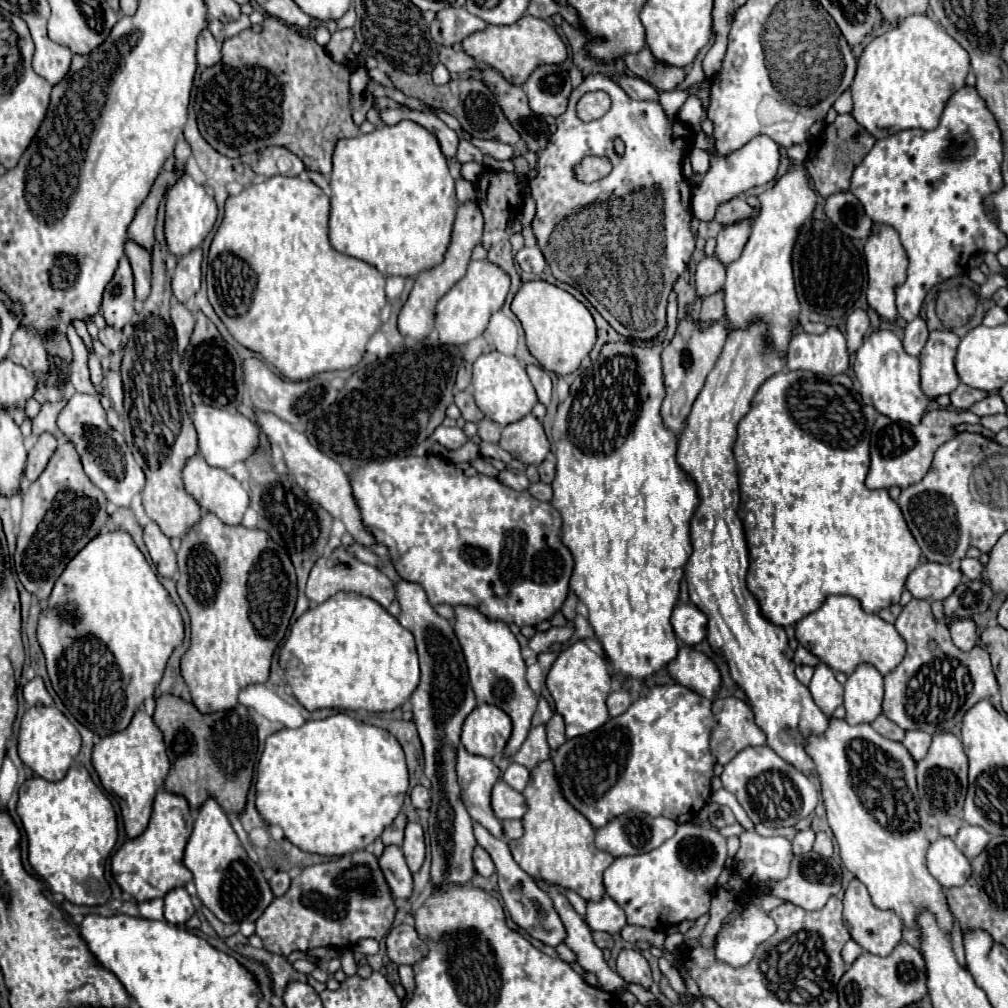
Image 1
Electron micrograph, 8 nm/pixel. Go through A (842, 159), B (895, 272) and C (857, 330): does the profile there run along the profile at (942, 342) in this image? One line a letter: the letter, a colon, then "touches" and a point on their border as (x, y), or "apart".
A: apart
B: apart
C: apart

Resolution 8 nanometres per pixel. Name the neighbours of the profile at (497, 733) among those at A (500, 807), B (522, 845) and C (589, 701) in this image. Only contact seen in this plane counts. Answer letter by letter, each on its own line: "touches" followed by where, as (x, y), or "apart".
A: apart
B: apart
C: apart

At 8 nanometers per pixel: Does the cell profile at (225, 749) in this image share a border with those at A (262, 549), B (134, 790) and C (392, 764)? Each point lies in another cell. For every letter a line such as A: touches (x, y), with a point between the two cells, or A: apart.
A: touches (209, 713)
B: touches (165, 749)
C: touches (255, 769)

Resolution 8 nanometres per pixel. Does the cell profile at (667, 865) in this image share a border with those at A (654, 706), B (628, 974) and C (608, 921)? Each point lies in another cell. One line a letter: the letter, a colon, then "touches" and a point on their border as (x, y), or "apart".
A: touches (685, 822)
B: apart
C: touches (619, 906)

